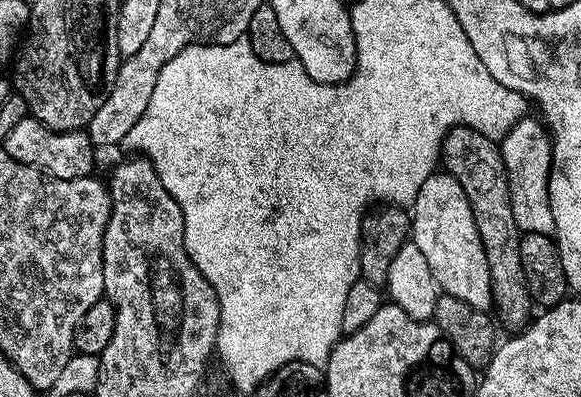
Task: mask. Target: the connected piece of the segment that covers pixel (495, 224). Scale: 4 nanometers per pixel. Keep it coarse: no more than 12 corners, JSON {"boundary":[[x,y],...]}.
{"boundary":[[456,126],[441,164],[461,186],[485,250],[502,327],[526,328],[521,266],[500,145]]}

